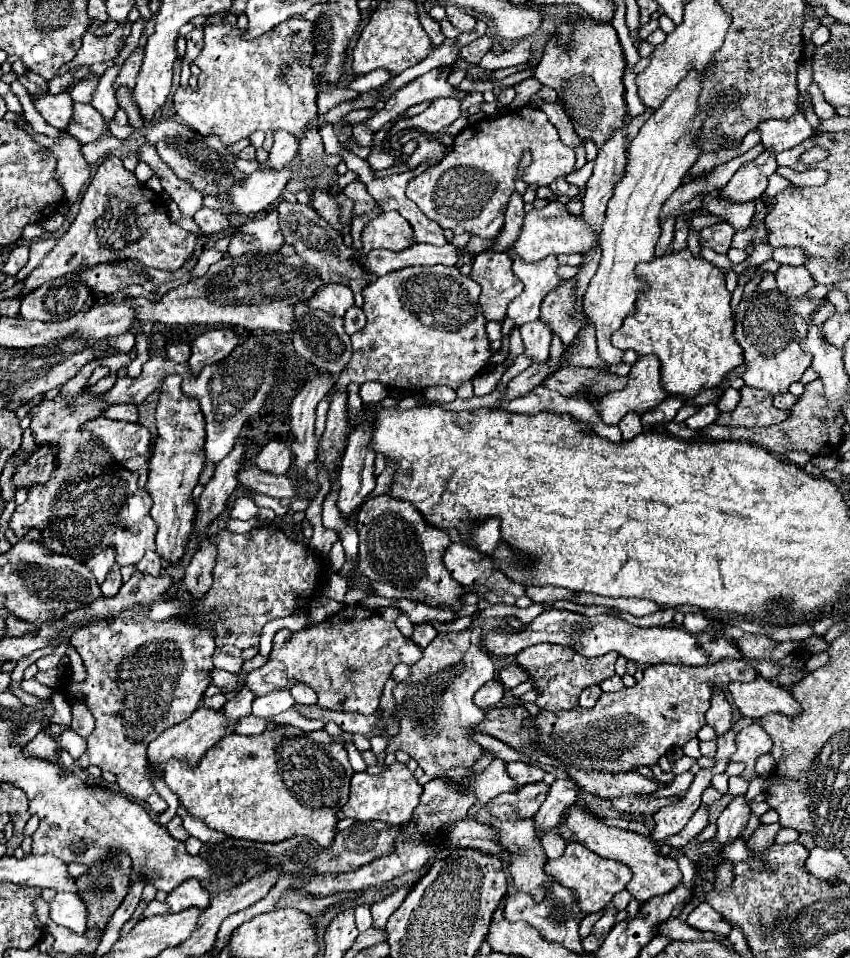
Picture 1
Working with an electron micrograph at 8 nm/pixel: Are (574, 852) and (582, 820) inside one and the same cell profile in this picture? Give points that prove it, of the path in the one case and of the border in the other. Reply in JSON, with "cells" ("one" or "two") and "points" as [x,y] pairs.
{"cells":"two","points":[[567,842],[581,843],[588,850],[601,857],[611,858],[627,865],[632,871],[632,879],[627,883],[626,889]]}

